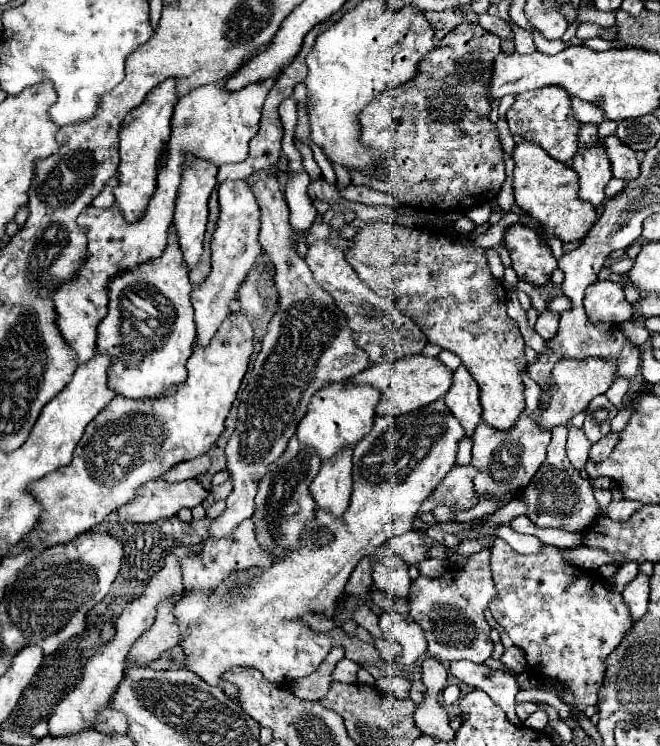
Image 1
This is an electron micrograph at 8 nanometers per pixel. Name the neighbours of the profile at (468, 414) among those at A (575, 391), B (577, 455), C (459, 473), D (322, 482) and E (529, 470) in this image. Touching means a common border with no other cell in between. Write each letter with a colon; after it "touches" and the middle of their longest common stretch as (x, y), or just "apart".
A: apart
B: apart
C: apart
D: apart
E: touches (475, 428)

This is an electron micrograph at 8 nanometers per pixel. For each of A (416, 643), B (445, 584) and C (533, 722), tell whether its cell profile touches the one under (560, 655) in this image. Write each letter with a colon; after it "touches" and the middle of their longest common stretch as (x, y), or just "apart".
A: apart
B: touches (492, 578)
C: apart

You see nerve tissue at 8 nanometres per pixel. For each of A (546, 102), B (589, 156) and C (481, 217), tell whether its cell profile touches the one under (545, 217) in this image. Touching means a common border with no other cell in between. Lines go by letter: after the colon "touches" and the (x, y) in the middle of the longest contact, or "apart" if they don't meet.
A: touches (547, 152)
B: touches (578, 189)
C: apart

